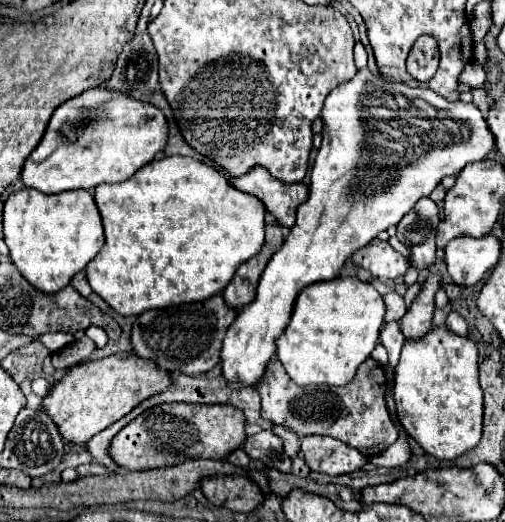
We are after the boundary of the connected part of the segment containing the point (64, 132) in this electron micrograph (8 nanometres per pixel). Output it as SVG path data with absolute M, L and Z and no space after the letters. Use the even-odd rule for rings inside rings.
M93 87L55 109L43 139L25 161L21 179L25 187L45 193L95 189L101 183L121 183L163 151L169 139L167 119L155 105L133 99L121 91Z

